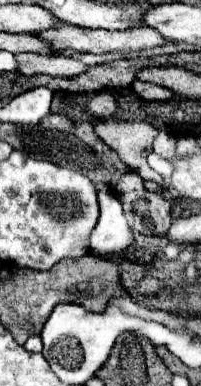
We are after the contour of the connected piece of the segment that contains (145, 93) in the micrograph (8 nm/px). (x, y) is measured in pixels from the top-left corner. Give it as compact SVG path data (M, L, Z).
M136 79L136 81L132 83L132 87L134 87L134 91L136 91L142 99L146 99L146 101L168 101L168 99L174 95L172 89L160 87L160 85L156 85L156 83L146 83L146 81L140 81L140 79Z

